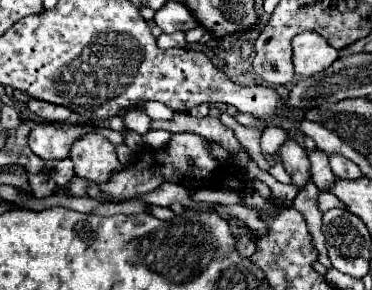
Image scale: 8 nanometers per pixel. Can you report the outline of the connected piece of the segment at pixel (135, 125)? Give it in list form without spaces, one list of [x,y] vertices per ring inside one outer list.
[[[128,110],[124,114],[124,126],[130,130],[136,130],[138,134],[146,134],[152,126],[152,118],[142,110]]]

